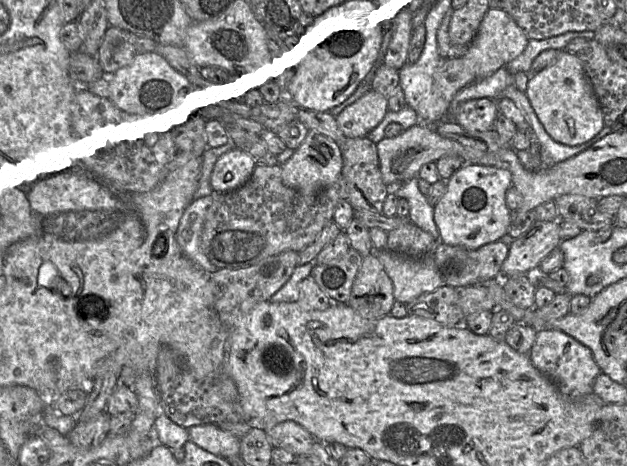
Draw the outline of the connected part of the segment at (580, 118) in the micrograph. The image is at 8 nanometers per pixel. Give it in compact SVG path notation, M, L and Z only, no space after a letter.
M562 50L552 65L530 75L526 95L546 132L560 144L581 145L604 127L603 113L591 83L581 60L572 52Z

